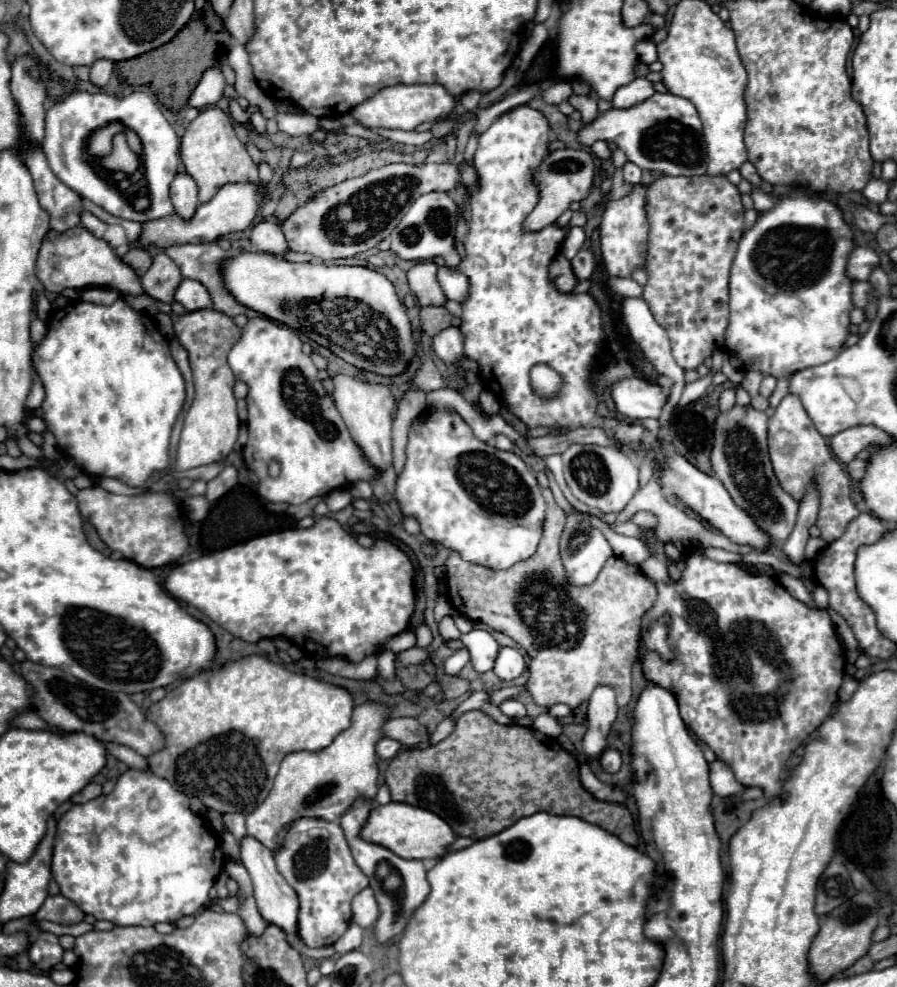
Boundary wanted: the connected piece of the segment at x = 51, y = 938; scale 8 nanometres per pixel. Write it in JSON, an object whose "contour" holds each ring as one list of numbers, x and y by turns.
{"contour":[[41,933,29,949,29,957,37,969,51,969,63,957,63,947,53,933]]}

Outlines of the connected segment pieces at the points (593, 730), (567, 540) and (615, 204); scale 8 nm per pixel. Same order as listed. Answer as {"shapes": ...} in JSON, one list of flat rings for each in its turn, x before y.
{"shapes":[[[599,685,591,695,587,709,587,733,583,737,583,753,587,757,595,761,601,759,615,717,617,717,615,691,607,685]],[[573,513,567,517,559,549,565,575,575,587,587,587,593,583,605,561,613,555,607,539]],[[635,185,633,193,617,199,607,201,603,219,601,219,601,259,615,277,629,277,631,271,639,265,645,267,647,261,647,217,643,211,645,205,645,187]]]}

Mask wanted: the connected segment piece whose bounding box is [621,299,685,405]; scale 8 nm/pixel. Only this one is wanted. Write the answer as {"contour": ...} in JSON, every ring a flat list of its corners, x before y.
{"contour":[[625,299,623,301,623,307,621,307,621,313,623,313,623,323,629,329,629,335,633,337,635,345,641,349,645,361,649,361,655,367,657,373,667,375,673,381,669,403,671,405,677,405,677,401,679,401,679,397,683,393,683,387,685,387,685,369,681,365,677,365,677,361,673,359,669,337,665,335,665,329,653,319,653,315,651,315,651,311,649,311,649,307,647,307,647,303,643,299]]}

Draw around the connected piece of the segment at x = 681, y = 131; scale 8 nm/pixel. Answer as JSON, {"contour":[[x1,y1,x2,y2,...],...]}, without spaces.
{"contour":[[655,93,647,101,631,109,611,109,579,131,581,145,591,145,597,139,615,143,629,161,647,171,661,171,663,175,703,175,707,173,707,151,703,139,703,125,695,105,689,99]]}

